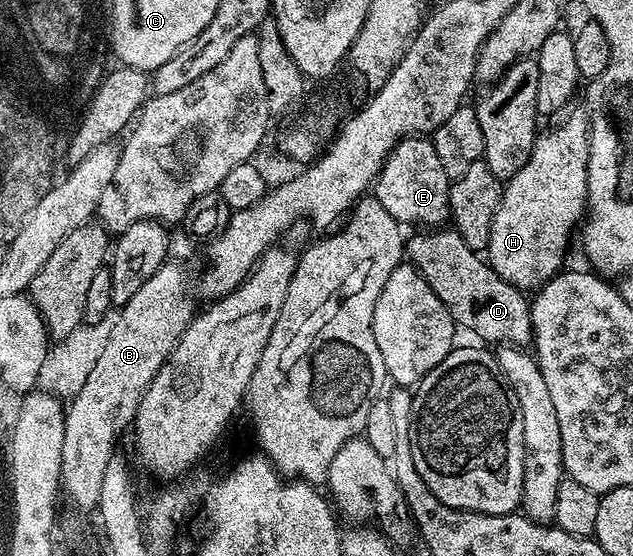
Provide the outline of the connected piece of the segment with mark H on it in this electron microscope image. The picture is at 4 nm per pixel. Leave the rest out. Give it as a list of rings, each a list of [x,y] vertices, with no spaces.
[[[584,114],[568,115],[564,116],[566,119],[558,127],[553,127],[550,131],[542,130],[538,134],[531,157],[527,157],[527,165],[523,165],[523,169],[519,169],[519,173],[515,173],[515,177],[504,184],[501,200],[491,221],[487,262],[496,275],[518,289],[544,285],[562,270],[561,262],[565,259],[569,238],[572,237],[573,230],[575,235],[587,211],[589,120]]]

